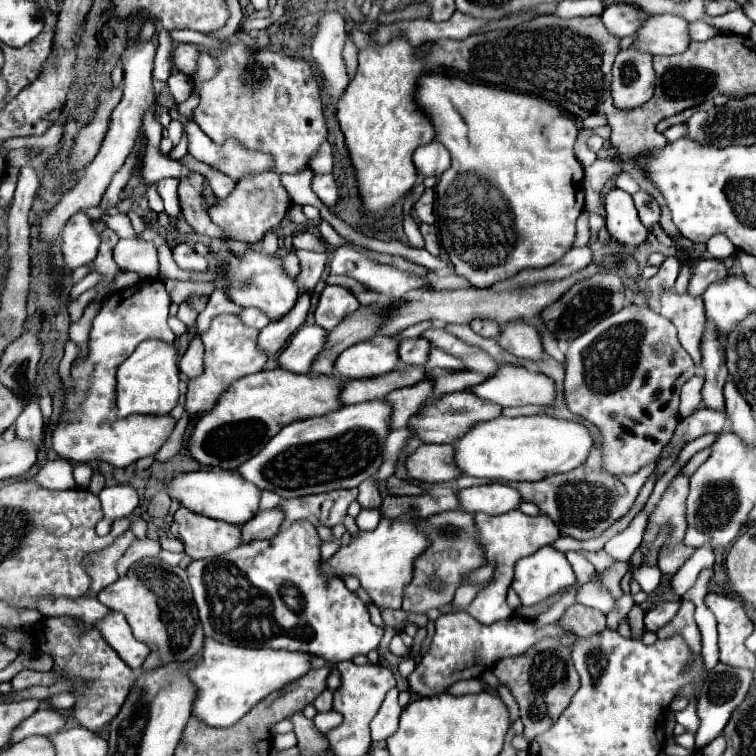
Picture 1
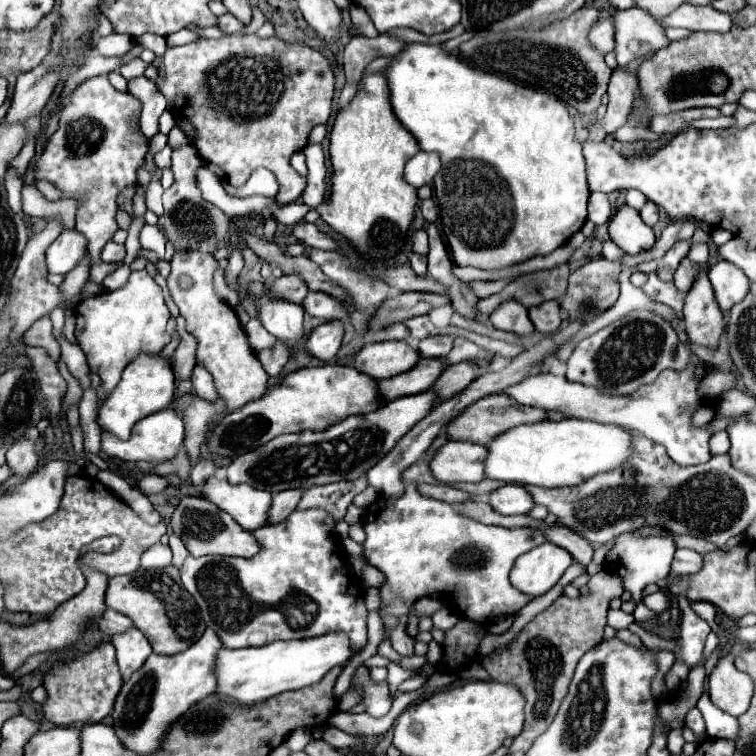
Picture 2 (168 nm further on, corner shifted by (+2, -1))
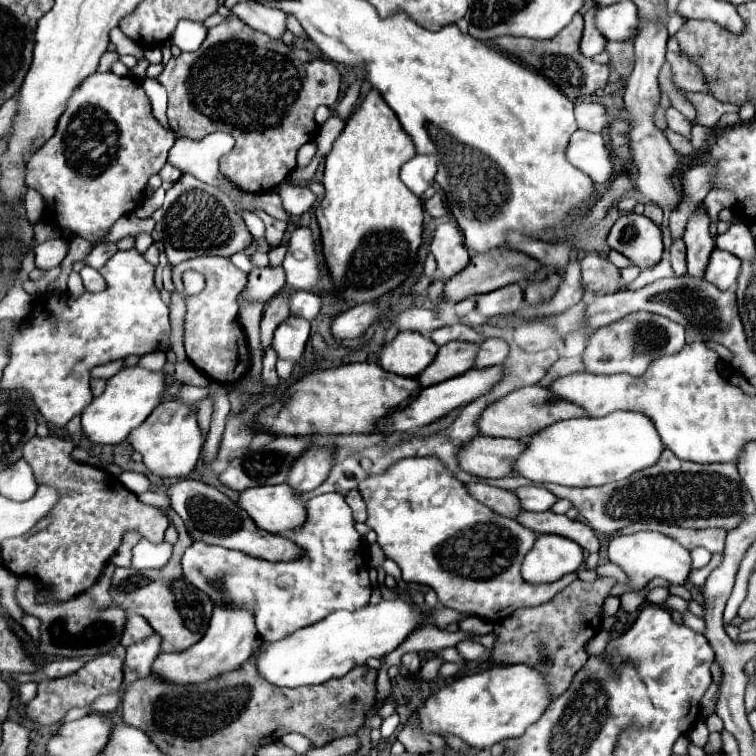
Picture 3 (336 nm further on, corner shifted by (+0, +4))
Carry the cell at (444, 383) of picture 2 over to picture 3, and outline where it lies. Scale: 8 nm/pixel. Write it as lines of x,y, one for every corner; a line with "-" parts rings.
487,339
479,345
473,367
475,369
487,369
487,367
493,367
493,365
501,365
503,359
507,357
507,353
509,353
509,347
507,347
505,341

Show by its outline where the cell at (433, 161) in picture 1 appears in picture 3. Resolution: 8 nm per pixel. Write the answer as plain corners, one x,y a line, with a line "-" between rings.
415,155
401,167
401,181
417,195
433,185
433,177
437,173
435,157
433,155

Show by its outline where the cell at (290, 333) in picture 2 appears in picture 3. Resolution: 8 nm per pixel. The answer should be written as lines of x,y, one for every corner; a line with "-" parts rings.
291,315
275,329
273,349
281,359
289,359
297,363
303,357
307,339
309,339
309,321

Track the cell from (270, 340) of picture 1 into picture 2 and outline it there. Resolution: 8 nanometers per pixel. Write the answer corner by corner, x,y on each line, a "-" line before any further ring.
275,344
275,346
269,348
269,350
261,350
261,352
257,354
257,358
259,358
259,362
263,364
265,372
267,372
271,378
275,378
275,376
279,376
279,374
283,372
283,366
285,366
285,362
287,362
287,358
289,358
289,352
287,352
287,346
285,346
285,344

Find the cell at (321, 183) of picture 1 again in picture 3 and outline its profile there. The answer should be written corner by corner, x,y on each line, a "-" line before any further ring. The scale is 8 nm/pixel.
281,183
279,189
281,189
279,195
283,199
283,207
293,217
299,217
305,211
309,211
317,199
309,187
301,187
301,185
293,185
293,183
289,183
289,185

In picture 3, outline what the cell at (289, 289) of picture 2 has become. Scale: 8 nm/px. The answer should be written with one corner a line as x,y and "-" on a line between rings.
281,291
265,305
263,319
261,319
261,345
263,345
263,349
271,345
275,327
285,317
289,317
289,299
291,299
291,295
293,295
293,291

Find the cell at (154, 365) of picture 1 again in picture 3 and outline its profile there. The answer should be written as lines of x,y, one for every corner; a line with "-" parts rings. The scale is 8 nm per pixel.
141,365
121,369
107,381
107,389
103,391
103,395
95,397
91,405
83,411
81,429
85,437
97,445
117,445
125,441
129,431
139,427
151,415
151,411
163,401
165,387
167,381
163,371
149,371

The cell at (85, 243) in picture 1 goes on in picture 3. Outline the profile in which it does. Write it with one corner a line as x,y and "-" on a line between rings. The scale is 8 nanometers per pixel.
63,237
49,239
35,247
35,263
39,269
53,269
59,267
65,255
69,253
69,241

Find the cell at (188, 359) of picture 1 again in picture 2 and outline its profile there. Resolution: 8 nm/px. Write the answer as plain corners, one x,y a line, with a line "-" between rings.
199,364
195,366
191,382
193,382
193,390
195,390
195,394
197,394
199,398
203,398
203,400
207,400
207,402
215,402
215,400
217,400
217,398
215,398
213,378
211,378
211,374
207,374
207,370
205,370
203,366
199,366

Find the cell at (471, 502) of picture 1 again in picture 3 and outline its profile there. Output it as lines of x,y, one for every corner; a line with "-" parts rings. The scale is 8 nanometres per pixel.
519,487
513,493
517,493
517,499
521,501
521,509
525,511
547,511
557,499
553,497
553,493
549,493
543,487

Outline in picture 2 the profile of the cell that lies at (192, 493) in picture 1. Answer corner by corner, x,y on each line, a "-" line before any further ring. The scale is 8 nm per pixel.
209,478
201,488
201,496
231,514
247,532
269,524
267,508
271,506
271,494
267,490
257,490
249,484
233,486
227,480

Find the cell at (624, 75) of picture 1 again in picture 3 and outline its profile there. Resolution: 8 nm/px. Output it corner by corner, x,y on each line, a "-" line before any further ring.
593,101
577,103
575,119
577,119
579,129
587,129
587,131
595,131
595,133
601,133
609,125
605,107
601,103
593,103

